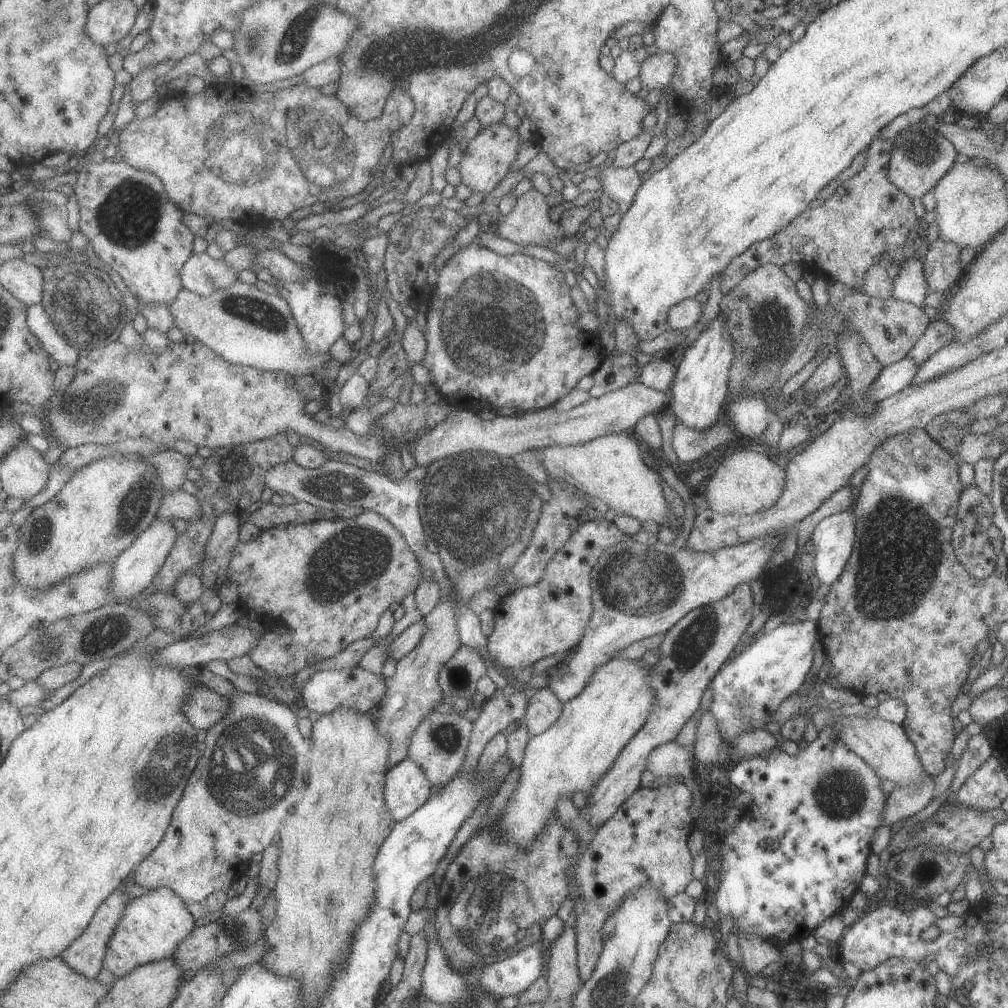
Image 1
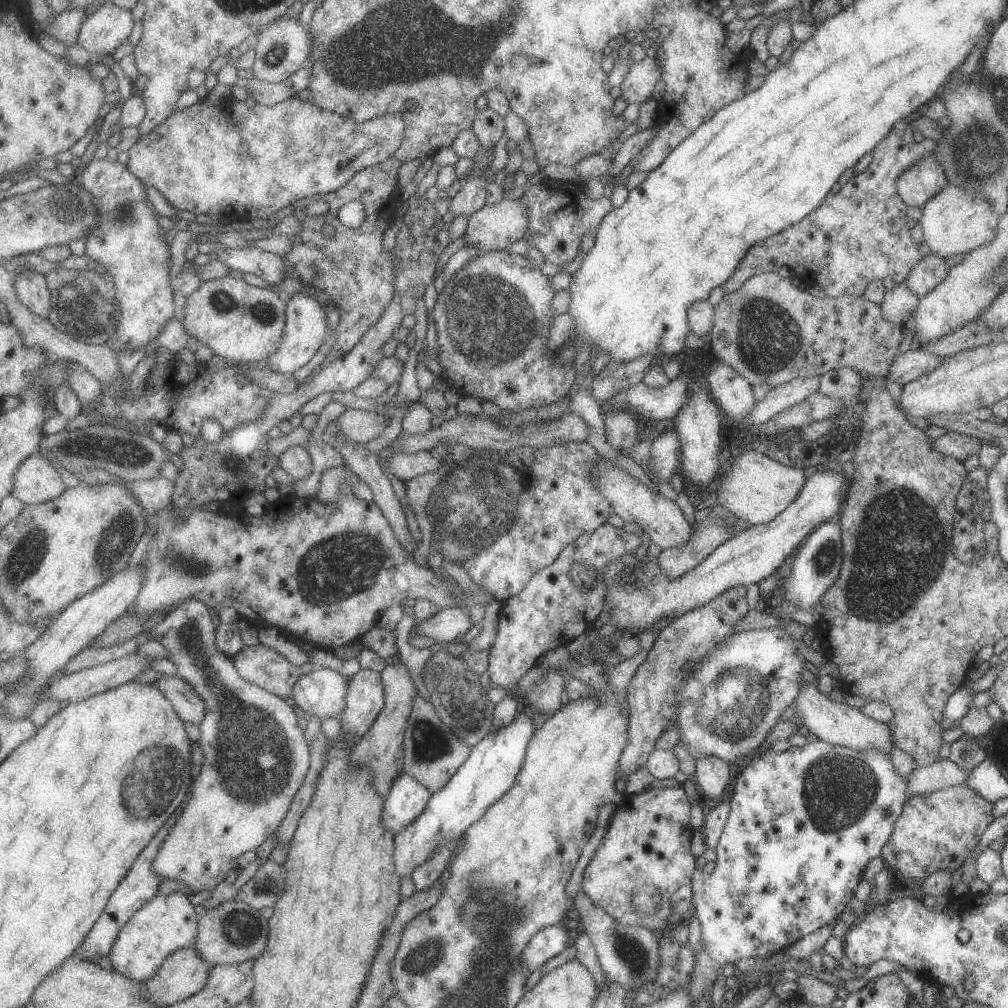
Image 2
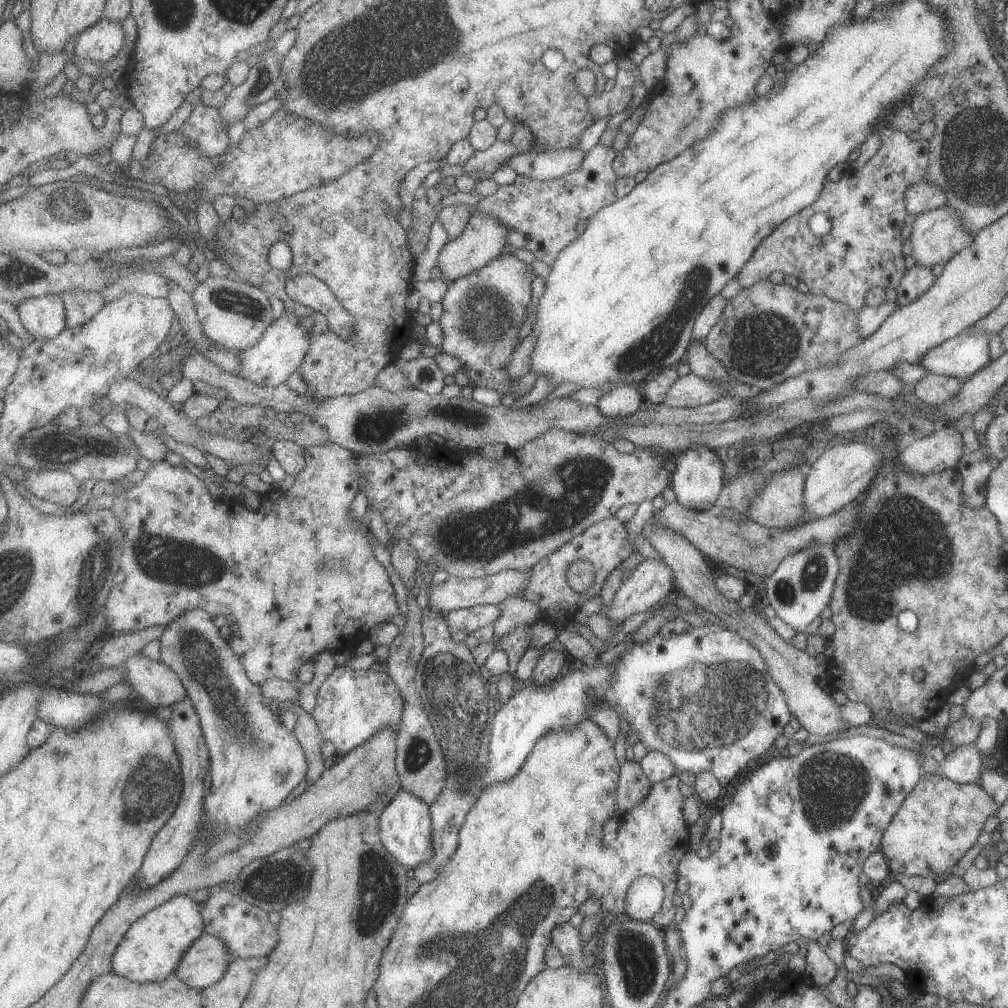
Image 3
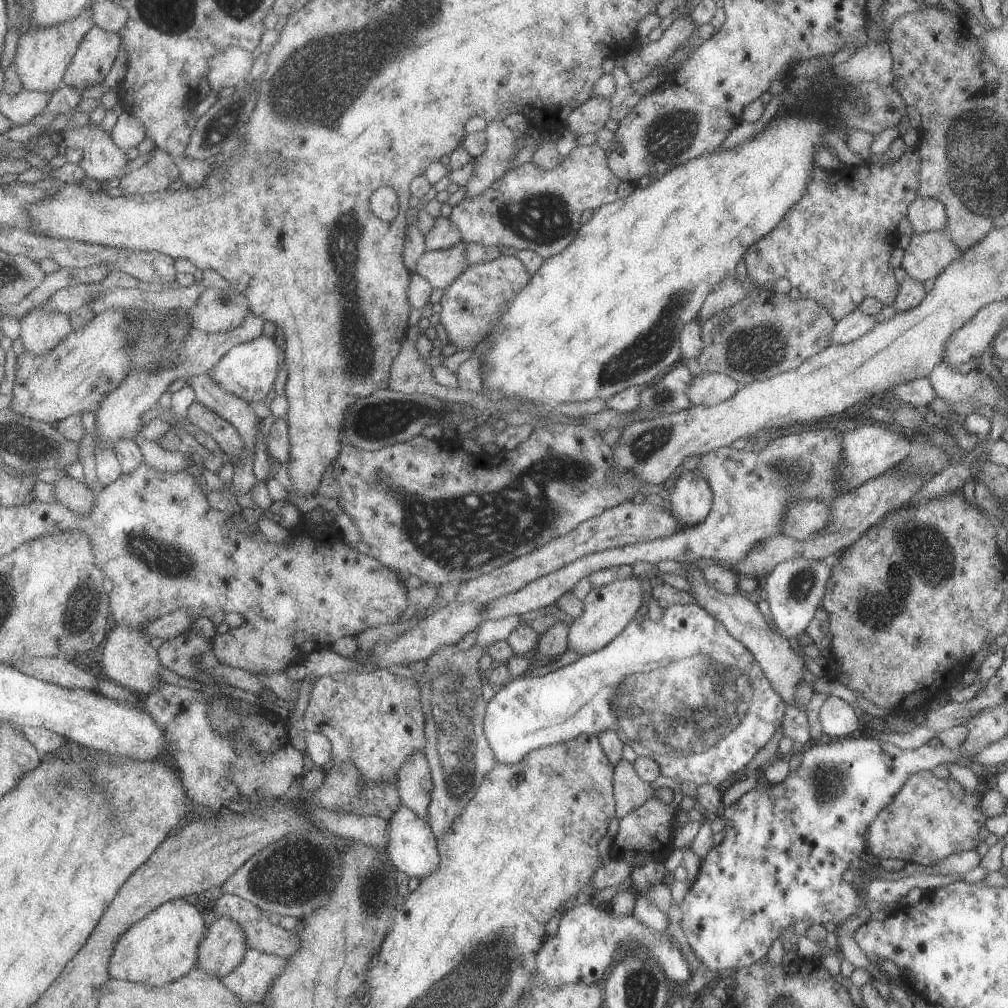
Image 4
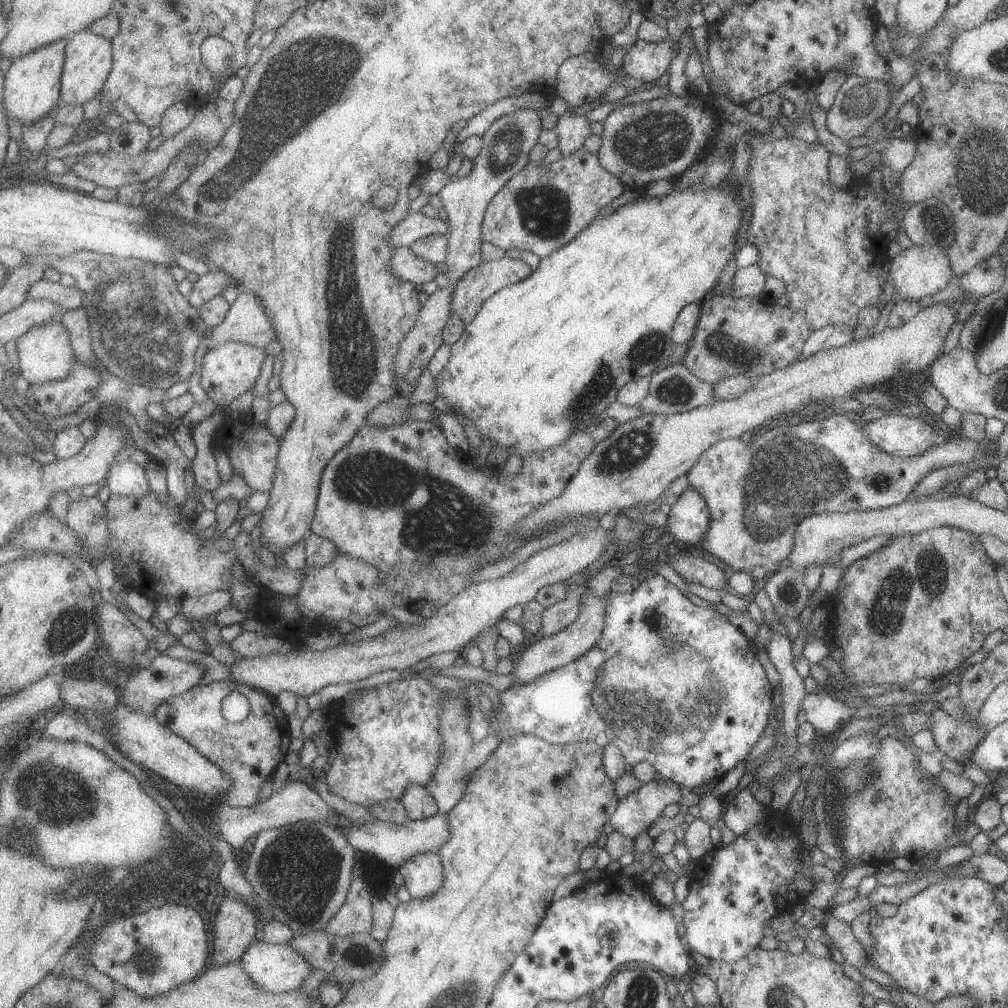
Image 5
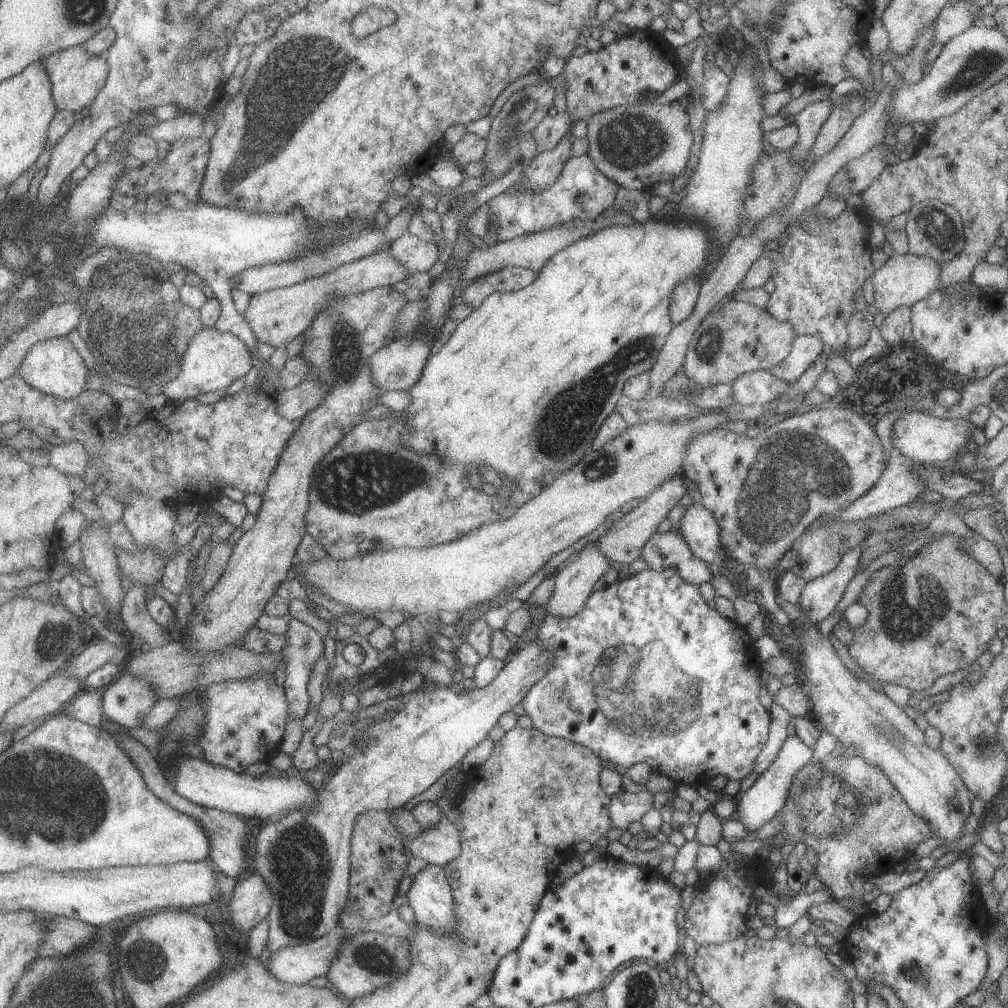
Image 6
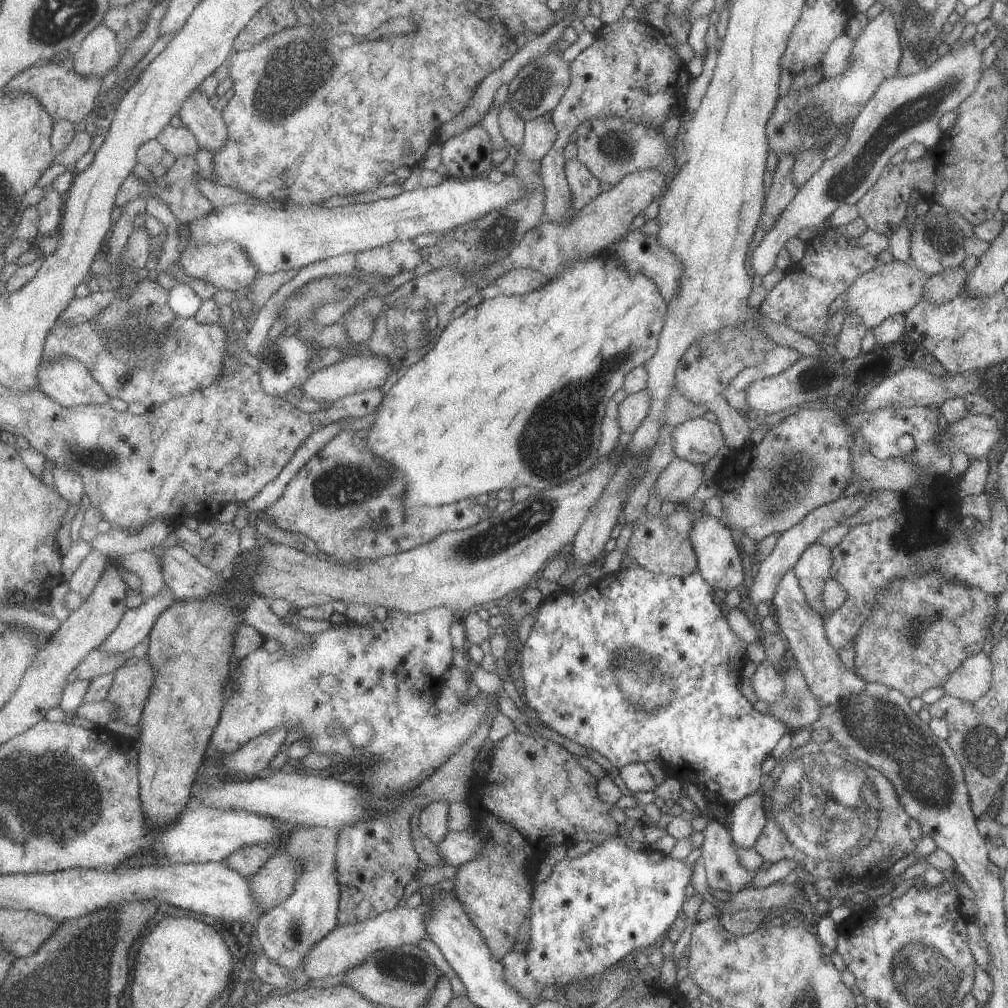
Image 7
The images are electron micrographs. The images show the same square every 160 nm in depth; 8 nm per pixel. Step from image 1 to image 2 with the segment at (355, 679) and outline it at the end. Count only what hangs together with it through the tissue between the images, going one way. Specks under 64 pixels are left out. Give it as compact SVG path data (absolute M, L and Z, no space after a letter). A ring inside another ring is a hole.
M313 667L307 674L299 676L291 698L298 706L299 714L339 720L346 705L347 685L348 677L333 669Z

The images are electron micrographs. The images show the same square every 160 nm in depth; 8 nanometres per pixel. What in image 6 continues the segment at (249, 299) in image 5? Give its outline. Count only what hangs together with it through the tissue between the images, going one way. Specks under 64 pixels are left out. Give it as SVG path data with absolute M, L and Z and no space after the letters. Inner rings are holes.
M389 249L368 254L360 259L343 263L333 270L288 287L276 288L254 294L243 312L259 342L276 348L287 345L295 336L309 326L319 309L339 295L366 291L375 287L391 287L395 282L405 282L409 276L407 269L390 253Z

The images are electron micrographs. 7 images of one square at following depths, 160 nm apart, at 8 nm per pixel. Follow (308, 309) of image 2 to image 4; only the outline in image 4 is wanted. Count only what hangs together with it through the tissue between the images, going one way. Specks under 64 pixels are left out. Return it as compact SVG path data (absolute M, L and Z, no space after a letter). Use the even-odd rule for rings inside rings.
M263 333L261 336L232 348L210 372L215 382L223 390L244 398L249 402L263 402L275 382L277 370L283 362L283 349L277 344L274 336Z

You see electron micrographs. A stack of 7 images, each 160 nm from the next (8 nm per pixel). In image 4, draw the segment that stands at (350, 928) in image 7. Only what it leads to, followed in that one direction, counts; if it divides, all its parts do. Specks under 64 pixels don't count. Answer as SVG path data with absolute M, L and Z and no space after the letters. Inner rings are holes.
M249 947L243 964L231 974L224 976L222 981L243 1003L262 1003L271 986L271 979L285 965L283 957L262 953Z

